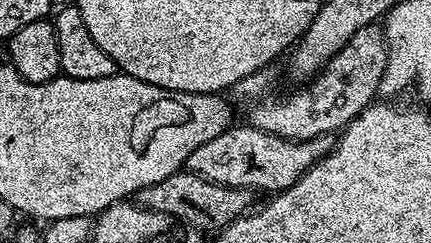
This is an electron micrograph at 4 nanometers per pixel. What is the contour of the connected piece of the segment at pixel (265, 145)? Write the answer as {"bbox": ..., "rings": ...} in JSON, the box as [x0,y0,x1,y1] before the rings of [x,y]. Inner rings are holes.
{"bbox":[185,125,333,193],"rings":[[[232,125],[228,131],[221,133],[221,137],[213,137],[213,141],[205,141],[205,145],[193,149],[193,153],[189,153],[185,164],[186,170],[226,187],[246,187],[255,193],[258,193],[258,191],[278,193],[292,187],[316,161],[326,157],[333,146],[331,135],[313,137],[298,143],[296,139],[282,139],[273,133],[262,131],[250,125],[242,126]]]}

